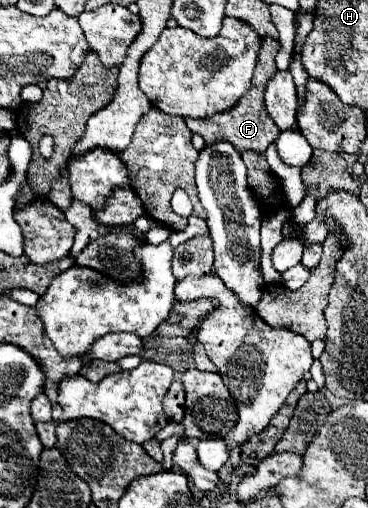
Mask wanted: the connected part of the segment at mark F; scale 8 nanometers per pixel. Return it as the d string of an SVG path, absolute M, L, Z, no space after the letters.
M263 40L259 56L257 56L257 66L255 66L255 72L253 72L249 92L245 96L241 96L241 100L237 100L237 104L233 108L227 108L225 112L219 112L219 114L207 116L207 118L185 118L189 130L195 132L195 134L201 134L207 146L215 144L217 140L223 140L223 142L233 144L237 152L251 150L251 152L263 154L267 150L267 146L273 144L279 136L279 128L273 124L273 120L269 118L269 114L265 112L265 106L263 106L265 86L271 80L271 76L277 72L277 66L275 66L277 50L279 50L279 42Z

